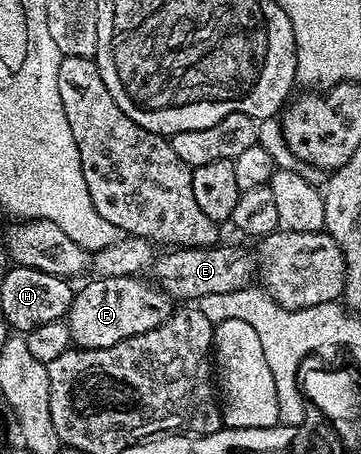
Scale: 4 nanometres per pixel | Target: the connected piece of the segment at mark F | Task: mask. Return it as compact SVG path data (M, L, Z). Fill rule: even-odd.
M141 276L94 277L93 282L78 289L67 315L72 345L83 350L111 348L111 344L151 332L151 328L159 328L159 324L166 322L175 309L174 303L156 284L143 279Z

